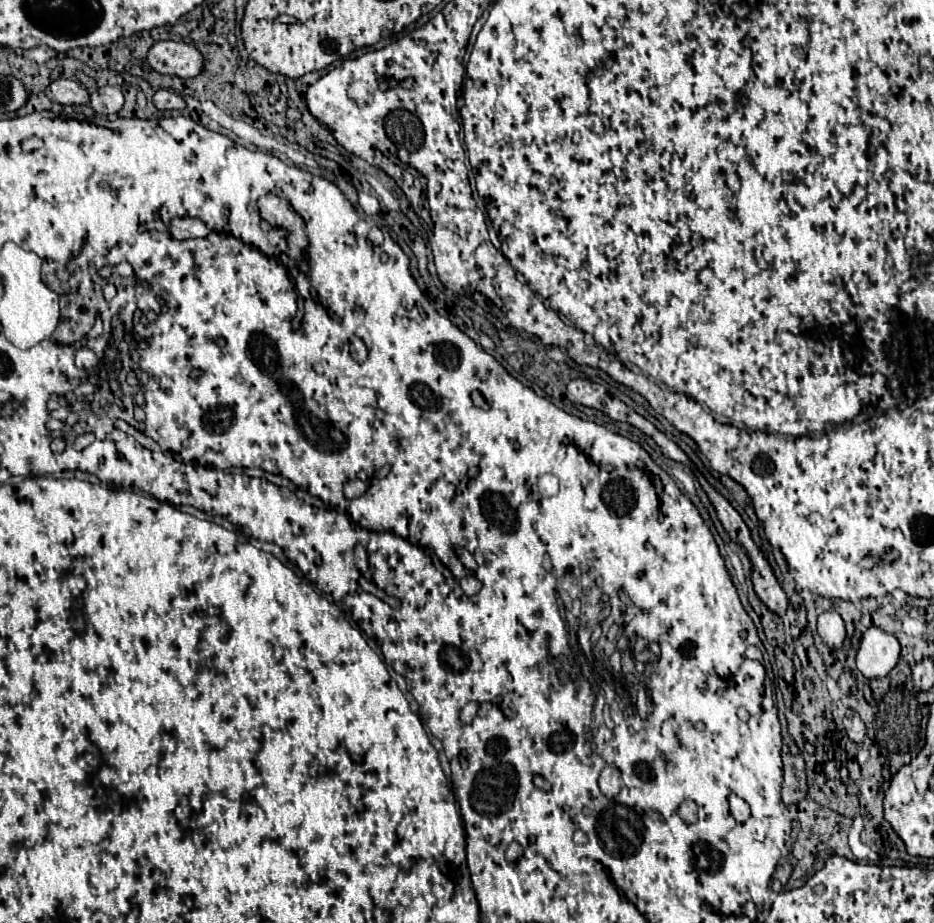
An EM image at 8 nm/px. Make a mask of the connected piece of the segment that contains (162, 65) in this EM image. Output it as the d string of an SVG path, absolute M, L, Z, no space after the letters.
M162 40L148 50L148 64L160 74L192 78L202 72L204 60L192 44Z

